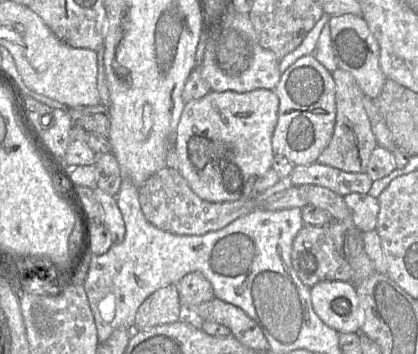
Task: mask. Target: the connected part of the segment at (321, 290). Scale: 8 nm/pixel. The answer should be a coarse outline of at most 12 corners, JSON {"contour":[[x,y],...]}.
{"contour":[[351,282],[311,287],[315,313],[338,333],[359,333]]}

